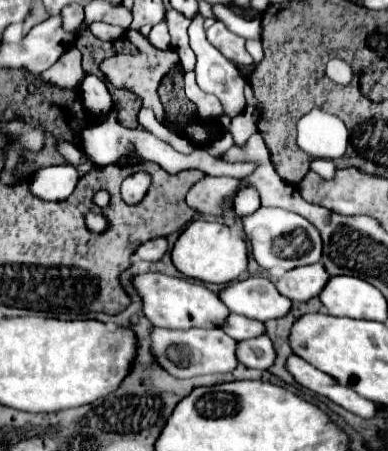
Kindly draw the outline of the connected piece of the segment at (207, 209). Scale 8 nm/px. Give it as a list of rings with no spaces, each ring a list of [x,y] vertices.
[[[202,177],[186,195],[186,203],[200,215],[224,217],[224,205],[236,195],[240,179],[234,177]]]

